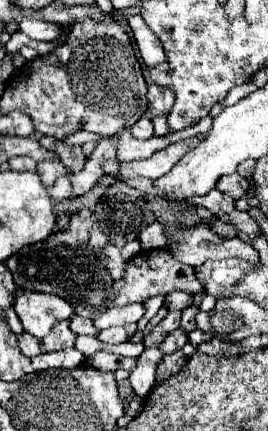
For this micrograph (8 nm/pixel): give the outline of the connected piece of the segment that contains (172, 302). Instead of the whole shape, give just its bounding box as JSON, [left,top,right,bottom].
[166,291,192,311]

